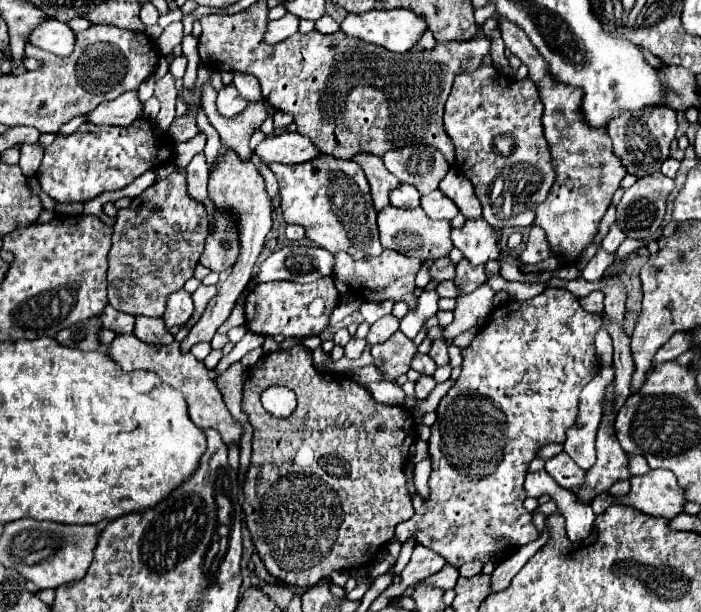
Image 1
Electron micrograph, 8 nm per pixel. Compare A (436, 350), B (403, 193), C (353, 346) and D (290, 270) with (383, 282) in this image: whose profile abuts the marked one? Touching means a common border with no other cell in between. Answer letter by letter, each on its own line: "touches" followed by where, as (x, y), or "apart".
A: apart
B: apart
C: apart
D: touches (332, 265)

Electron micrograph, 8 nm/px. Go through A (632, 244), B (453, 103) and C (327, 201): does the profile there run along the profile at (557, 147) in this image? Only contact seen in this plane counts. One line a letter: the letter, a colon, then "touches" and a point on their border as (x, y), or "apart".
A: apart
B: touches (546, 142)
C: apart

